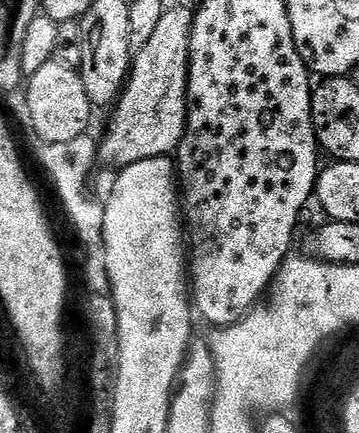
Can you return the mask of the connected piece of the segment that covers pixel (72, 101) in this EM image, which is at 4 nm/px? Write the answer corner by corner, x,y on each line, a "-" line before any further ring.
55,61
47,63
38,69
38,73
27,76
27,87
28,119
40,143
71,141
73,137
82,137
91,128
88,126
92,123
94,108
77,68

